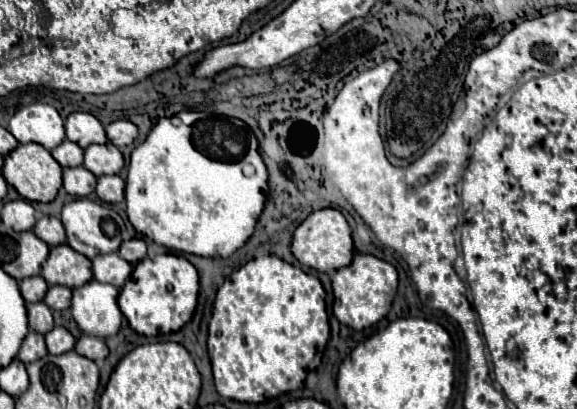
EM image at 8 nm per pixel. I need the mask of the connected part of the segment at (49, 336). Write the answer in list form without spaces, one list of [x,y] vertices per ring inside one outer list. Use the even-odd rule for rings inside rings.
[[[53,328],[45,334],[45,344],[49,354],[63,354],[65,350],[71,350],[75,346],[75,338],[65,328]]]

